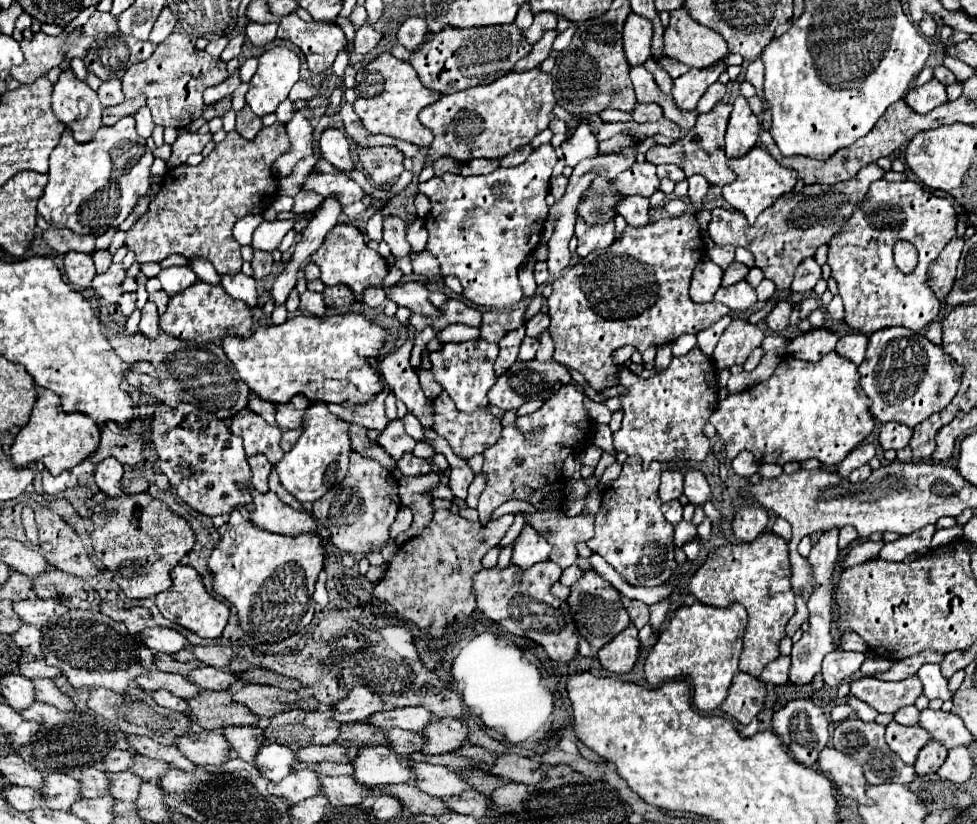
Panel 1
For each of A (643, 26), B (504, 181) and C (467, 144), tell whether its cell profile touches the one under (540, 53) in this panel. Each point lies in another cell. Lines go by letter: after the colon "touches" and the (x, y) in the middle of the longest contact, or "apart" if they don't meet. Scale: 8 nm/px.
A: apart
B: apart
C: touches (525, 70)

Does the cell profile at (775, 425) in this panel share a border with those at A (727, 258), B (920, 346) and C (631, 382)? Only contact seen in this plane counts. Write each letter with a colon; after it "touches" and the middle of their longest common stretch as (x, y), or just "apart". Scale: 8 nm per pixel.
A: apart
B: touches (865, 394)
C: touches (713, 410)

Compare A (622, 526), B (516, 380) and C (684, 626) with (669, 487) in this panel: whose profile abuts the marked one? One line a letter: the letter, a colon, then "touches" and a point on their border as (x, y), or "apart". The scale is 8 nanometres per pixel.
A: touches (658, 488)
B: apart
C: apart

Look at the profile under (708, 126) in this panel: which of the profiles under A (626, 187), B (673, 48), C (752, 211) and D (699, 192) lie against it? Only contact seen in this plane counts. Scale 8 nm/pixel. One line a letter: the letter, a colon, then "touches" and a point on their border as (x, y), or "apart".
A: touches (651, 162)
B: apart
C: touches (733, 171)
D: touches (701, 175)

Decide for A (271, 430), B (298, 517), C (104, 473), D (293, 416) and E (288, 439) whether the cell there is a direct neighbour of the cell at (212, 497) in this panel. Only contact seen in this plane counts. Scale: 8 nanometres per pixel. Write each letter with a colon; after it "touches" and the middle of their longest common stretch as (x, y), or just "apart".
A: touches (240, 440)
B: touches (247, 491)
C: apart
D: apart
E: apart

